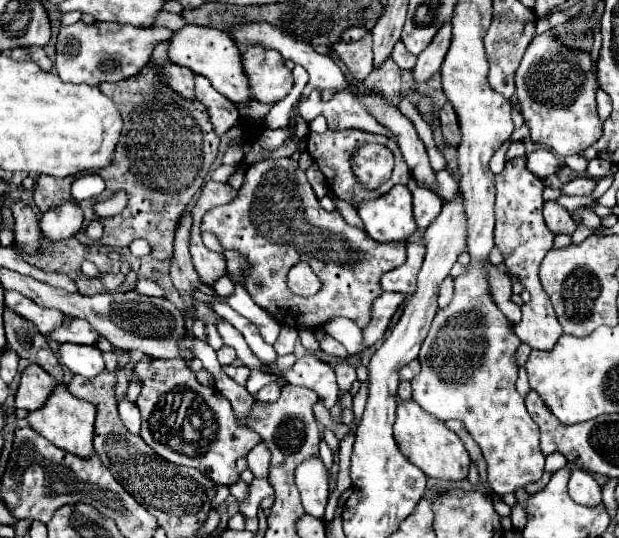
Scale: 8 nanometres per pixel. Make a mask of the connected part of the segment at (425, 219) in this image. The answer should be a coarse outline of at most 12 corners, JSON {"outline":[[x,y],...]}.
{"outline":[[415,179],[413,193],[413,217],[425,229],[441,213],[441,199]]}

